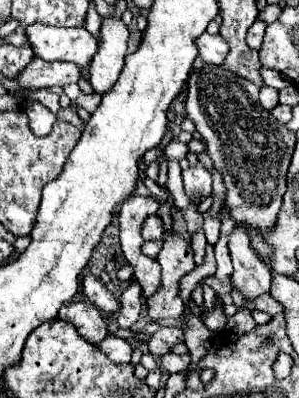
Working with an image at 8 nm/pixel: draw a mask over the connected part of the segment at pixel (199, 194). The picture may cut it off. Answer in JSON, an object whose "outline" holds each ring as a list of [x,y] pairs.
{"outline":[[[202,164],[190,166],[188,170],[182,172],[182,176],[184,176],[184,192],[192,202],[202,200],[212,192],[212,176]]]}

